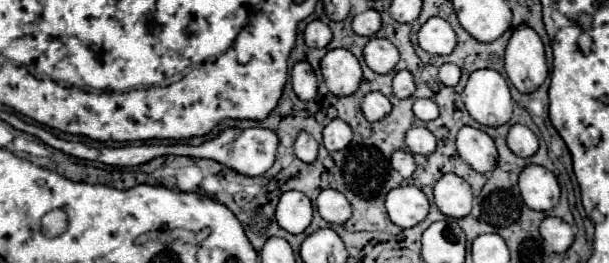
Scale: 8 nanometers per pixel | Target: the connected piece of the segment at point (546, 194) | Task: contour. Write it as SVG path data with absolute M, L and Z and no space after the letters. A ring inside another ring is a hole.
M541 165L523 167L519 173L519 189L525 203L537 211L549 211L557 205L561 195L557 177Z

